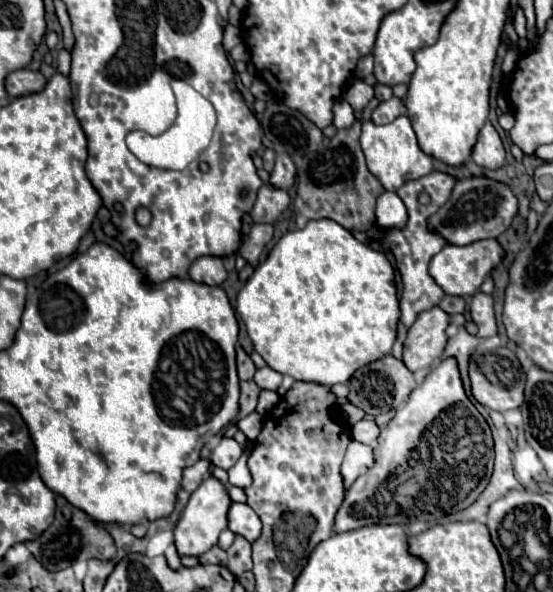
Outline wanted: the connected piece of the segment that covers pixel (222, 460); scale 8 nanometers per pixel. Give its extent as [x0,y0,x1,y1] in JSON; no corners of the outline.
[211,439,243,471]

